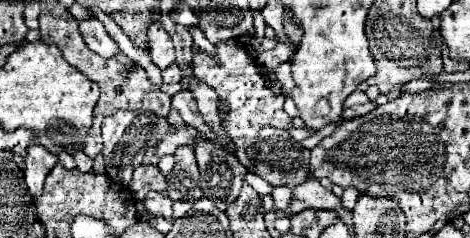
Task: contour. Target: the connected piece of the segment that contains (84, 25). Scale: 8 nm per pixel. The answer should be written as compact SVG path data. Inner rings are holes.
M98 18L82 20L78 28L80 28L80 34L82 34L86 46L88 46L92 52L96 52L96 54L100 54L100 56L104 56L104 58L110 58L110 56L114 56L114 54L118 52L116 42L108 36L106 28L102 26L102 22L100 22Z

